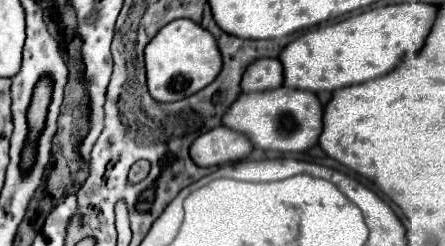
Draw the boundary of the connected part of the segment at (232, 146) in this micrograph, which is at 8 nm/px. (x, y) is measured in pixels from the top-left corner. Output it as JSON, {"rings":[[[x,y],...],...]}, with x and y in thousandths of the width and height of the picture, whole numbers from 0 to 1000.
{"rings":[[[501,512],[447,553],[429,593],[429,642],[443,675],[497,675],[510,659],[551,650],[564,618],[569,585],[555,553]]]}

